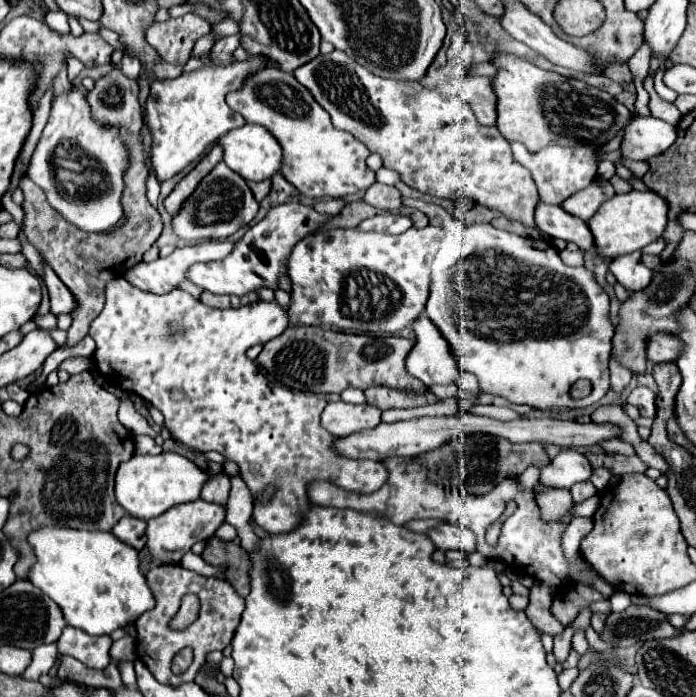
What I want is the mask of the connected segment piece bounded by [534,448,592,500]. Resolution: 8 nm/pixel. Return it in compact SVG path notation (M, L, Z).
M568 448L560 450L560 454L540 470L538 484L534 486L534 500L542 488L572 488L576 482L588 480L592 474L592 466L580 452Z

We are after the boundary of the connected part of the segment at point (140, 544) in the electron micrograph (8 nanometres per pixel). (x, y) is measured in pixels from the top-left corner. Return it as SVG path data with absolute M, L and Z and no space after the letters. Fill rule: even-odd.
M124 516L114 528L112 534L116 538L120 538L122 542L130 544L136 550L142 550L146 544L146 522L140 518L132 518L132 516Z

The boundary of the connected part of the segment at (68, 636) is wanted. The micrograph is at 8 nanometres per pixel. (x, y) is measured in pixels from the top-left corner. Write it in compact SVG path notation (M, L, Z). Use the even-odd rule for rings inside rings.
M66 626L58 640L60 654L74 656L96 670L102 670L110 664L110 646L110 636L88 636L84 630L76 630L72 626Z

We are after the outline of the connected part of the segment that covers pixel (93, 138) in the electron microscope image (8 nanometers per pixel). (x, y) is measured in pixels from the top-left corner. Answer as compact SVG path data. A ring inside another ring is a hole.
M68 90L52 100L50 118L30 158L28 178L44 190L48 204L64 220L84 232L104 232L124 216L120 198L128 156L130 152L120 136L120 128L100 124L92 116L86 96L80 90Z

